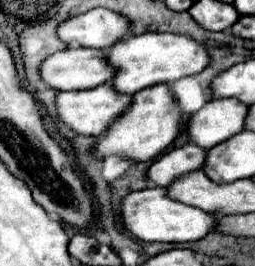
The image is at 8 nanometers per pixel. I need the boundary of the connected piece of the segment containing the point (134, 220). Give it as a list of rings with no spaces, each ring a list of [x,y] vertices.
[[[162,187],[128,193],[122,199],[120,213],[122,213],[122,225],[134,237],[170,237],[170,239],[140,239],[140,241],[148,241],[148,243],[154,243],[154,241],[158,241],[158,243],[162,243],[162,241],[170,241],[170,243],[196,241],[196,239],[202,239],[212,229],[212,225],[216,225],[216,217],[212,217],[210,213],[204,213],[196,207],[168,199],[166,191]]]

